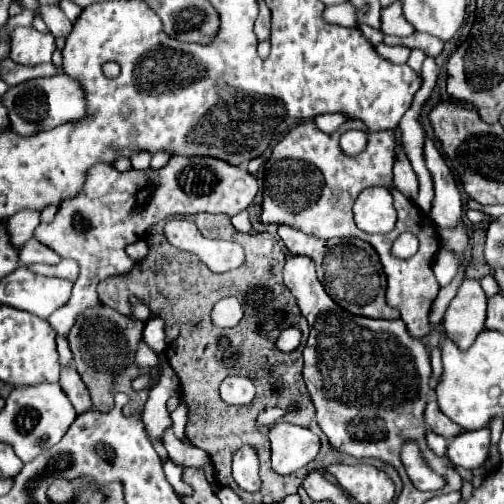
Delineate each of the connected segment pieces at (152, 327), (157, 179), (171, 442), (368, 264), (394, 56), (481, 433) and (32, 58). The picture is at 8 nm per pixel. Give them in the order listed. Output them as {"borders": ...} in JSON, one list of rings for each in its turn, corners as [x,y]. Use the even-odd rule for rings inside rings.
{"borders":[[[[161,318],[150,319],[143,331],[143,339],[157,354],[161,354],[165,347],[165,323]]],[[[174,156],[160,170],[118,172],[114,166],[96,164],[84,188],[76,198],[64,202],[50,224],[40,224],[34,238],[50,246],[62,258],[78,260],[80,272],[72,296],[64,308],[54,312],[50,326],[66,336],[84,310],[98,306],[96,286],[109,276],[125,274],[135,262],[126,254],[126,246],[146,238],[148,228],[174,214],[226,214],[236,216],[246,210],[258,192],[256,178],[242,166],[230,166],[218,158],[184,158]],[[102,268],[102,278],[97,275]]],[[[172,428],[164,432],[164,447],[170,459],[182,467],[192,466],[201,469],[210,483],[215,481],[214,468],[205,451],[196,446],[186,446],[174,436]]],[[[278,226],[278,236],[282,238],[282,242],[290,254],[310,256],[316,262],[318,280],[322,282],[322,286],[326,288],[330,298],[334,298],[334,302],[338,302],[338,306],[342,306],[344,310],[348,310],[352,314],[368,316],[368,318],[384,318],[384,320],[400,318],[398,310],[386,304],[386,274],[384,274],[384,268],[380,264],[376,250],[368,242],[364,242],[360,238],[320,240],[316,236],[306,236],[304,232],[294,230],[290,226]],[[356,300],[372,300],[372,302],[358,304]]],[[[380,43],[376,46],[378,54],[382,54],[386,60],[394,62],[394,64],[406,64],[410,48],[406,46],[386,46],[385,43]]],[[[472,430],[462,432],[448,444],[446,456],[452,460],[454,466],[464,470],[476,470],[480,468],[490,452],[490,430]]],[[[16,26],[10,32],[10,60],[26,66],[36,66],[52,60],[52,52],[56,50],[54,36],[42,34],[36,28],[20,28]]]]}

